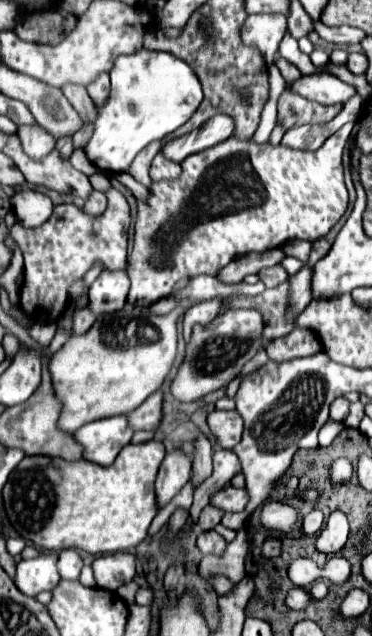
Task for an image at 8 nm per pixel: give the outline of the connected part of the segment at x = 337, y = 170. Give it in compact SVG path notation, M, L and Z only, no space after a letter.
M354 124L342 126L316 152L300 152L286 146L256 144L252 140L238 140L232 136L208 150L184 158L182 176L178 180L164 180L150 186L148 204L138 202L136 238L128 276L132 288L128 302L132 306L150 306L158 296L170 294L174 284L182 278L210 274L216 276L236 256L248 252L264 252L282 246L288 238L320 240L342 218L348 206L348 190L344 186L342 154L352 136Z

